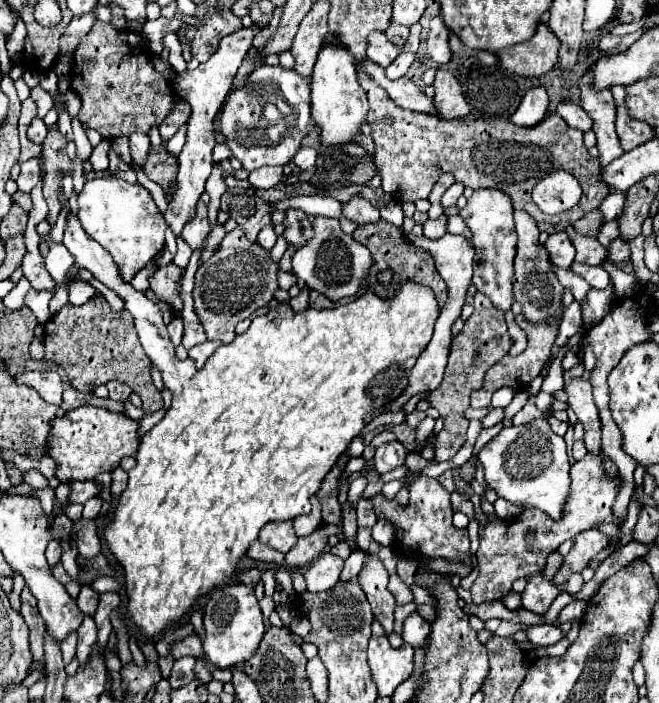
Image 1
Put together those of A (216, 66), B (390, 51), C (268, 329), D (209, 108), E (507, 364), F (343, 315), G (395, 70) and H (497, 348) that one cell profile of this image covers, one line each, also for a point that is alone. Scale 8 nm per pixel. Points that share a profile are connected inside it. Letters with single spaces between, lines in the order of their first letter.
A D
B
C F
E
G
H

